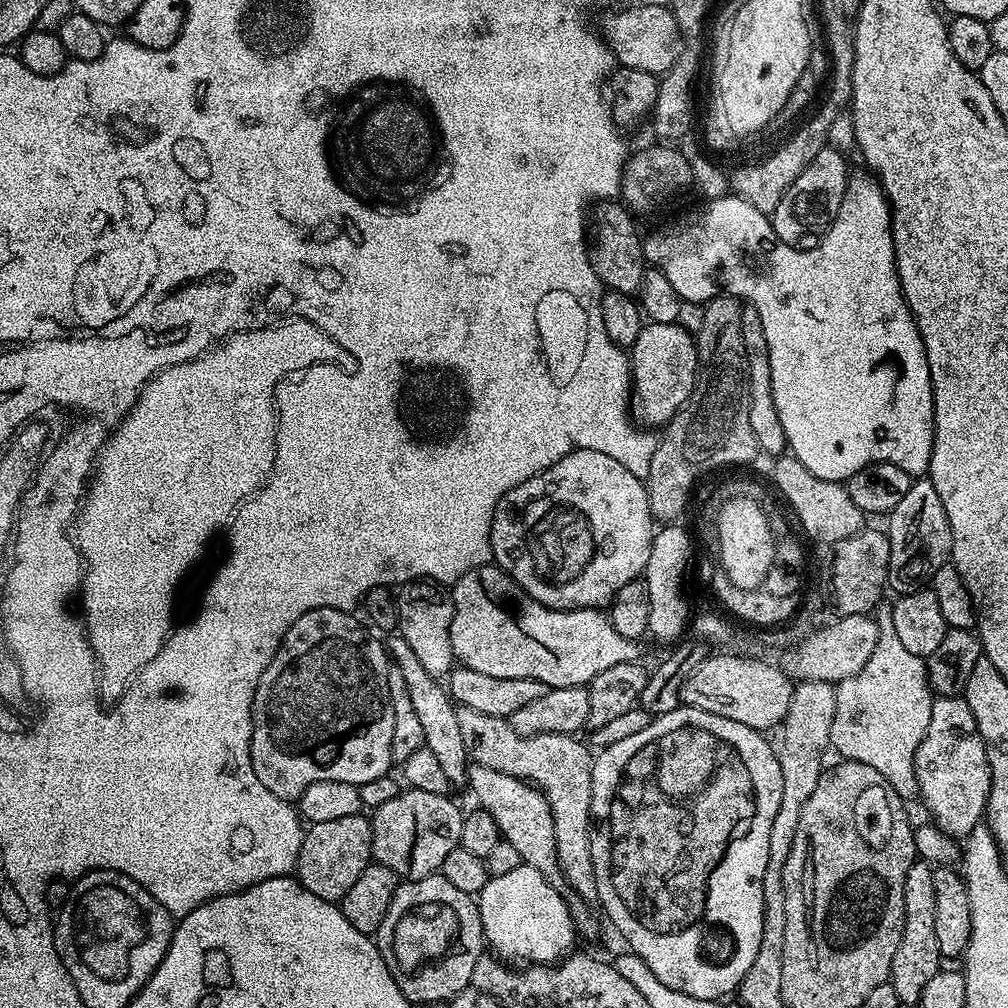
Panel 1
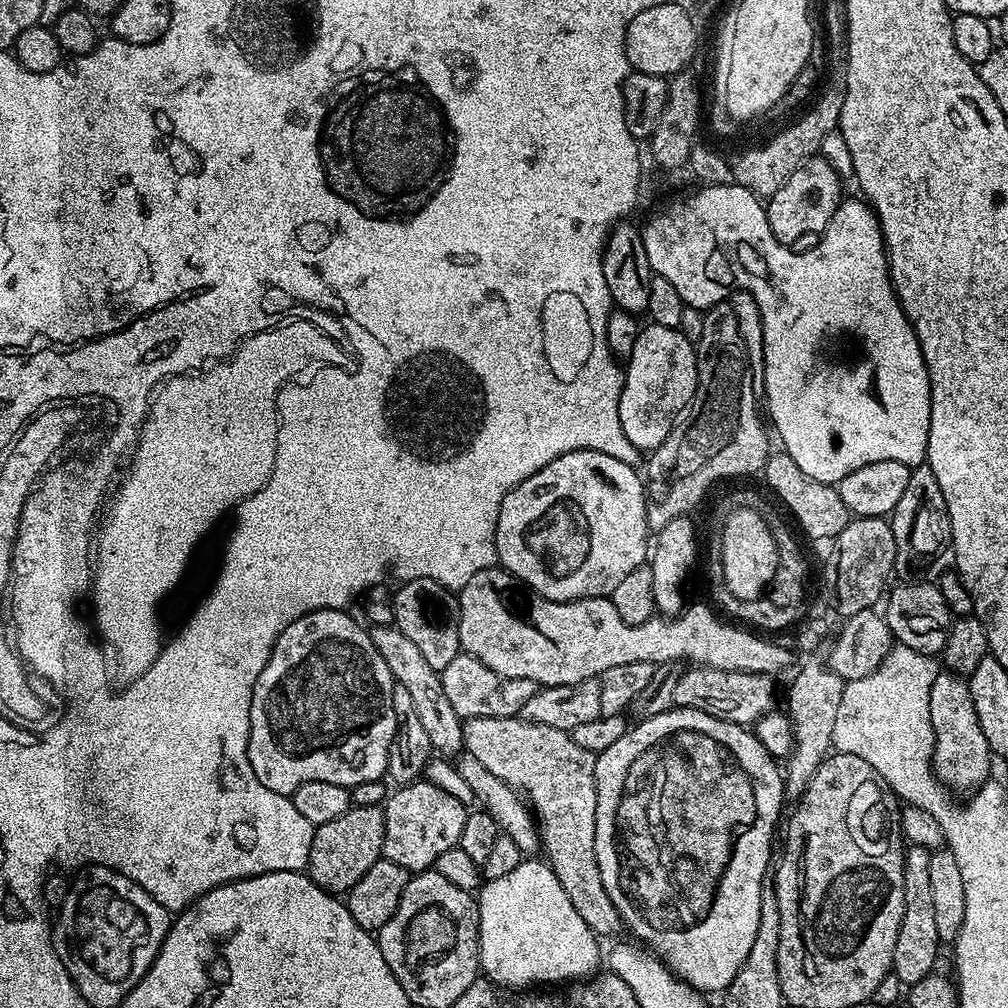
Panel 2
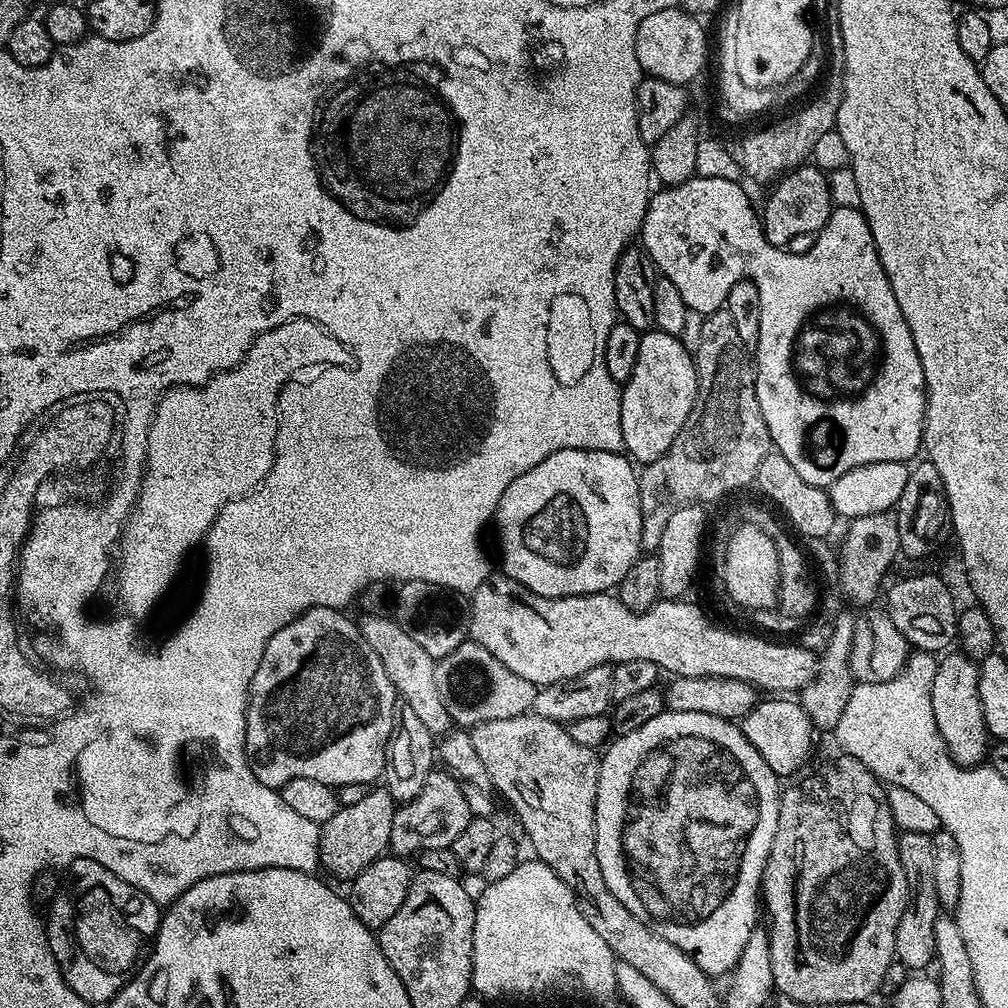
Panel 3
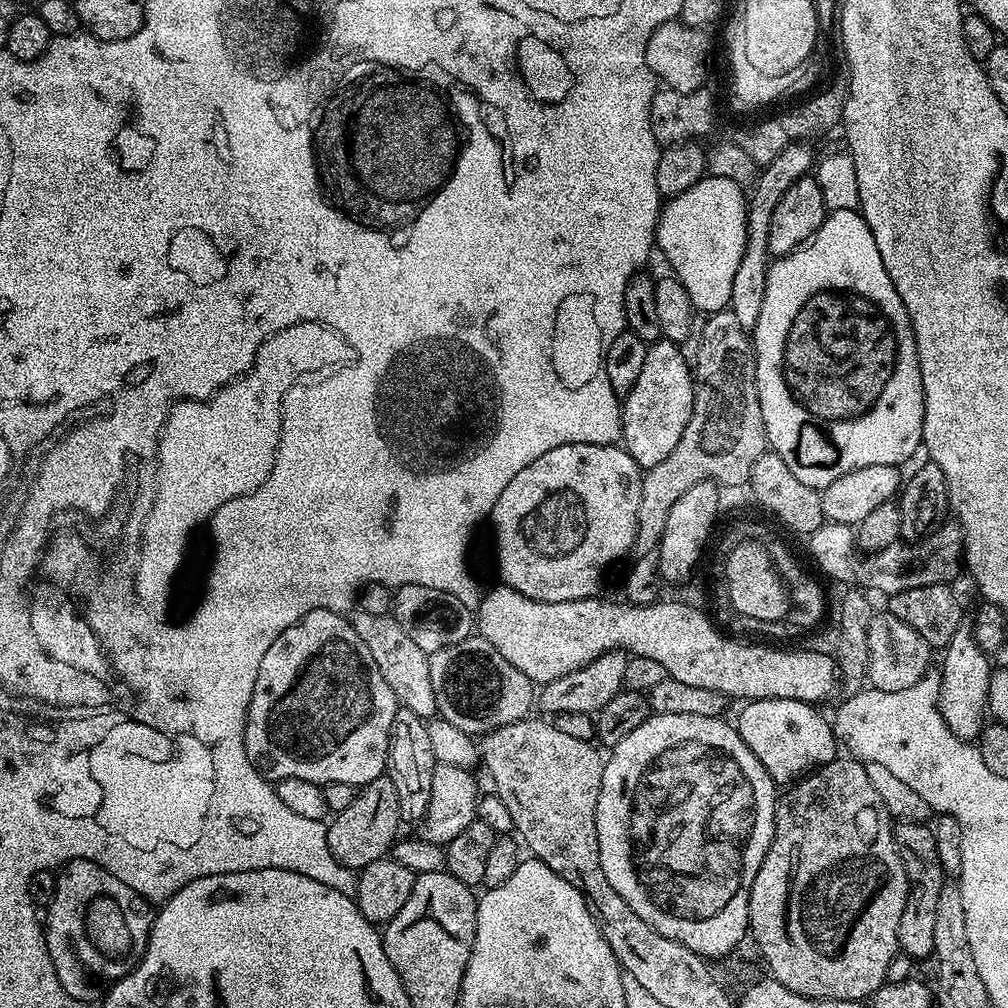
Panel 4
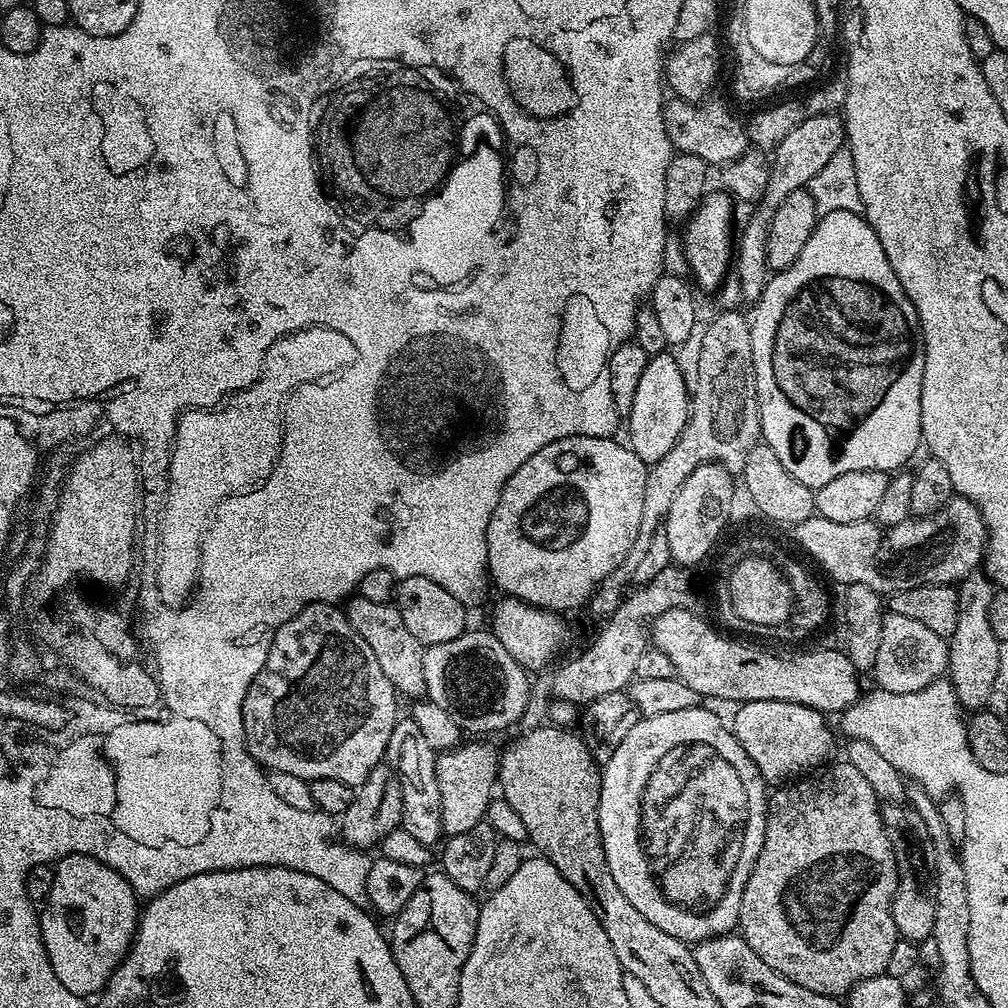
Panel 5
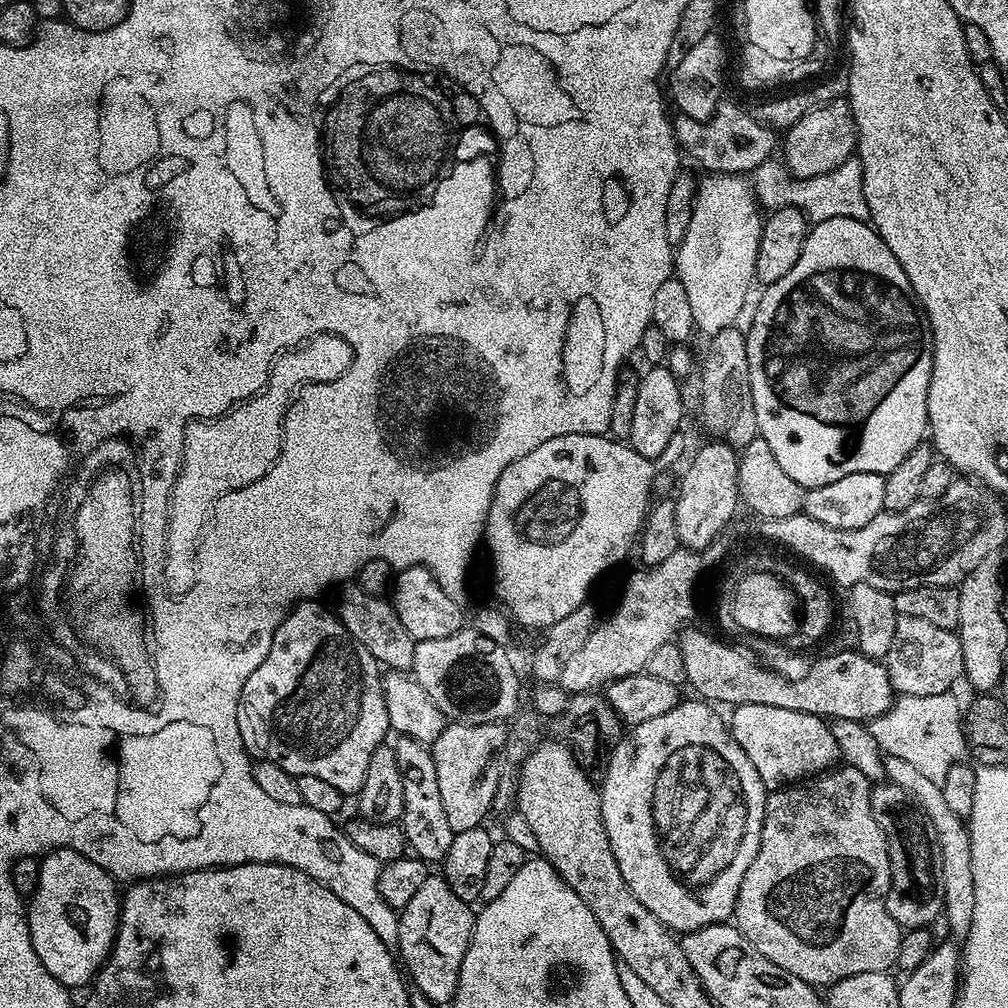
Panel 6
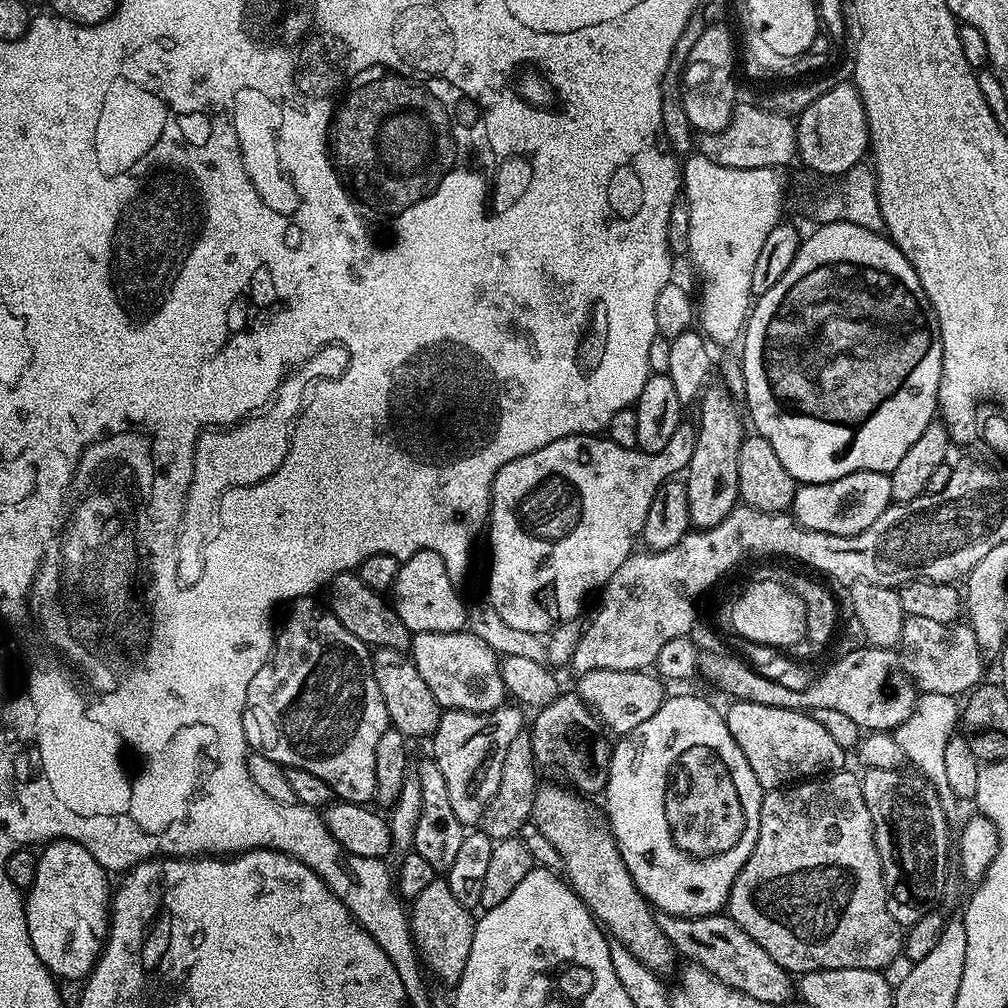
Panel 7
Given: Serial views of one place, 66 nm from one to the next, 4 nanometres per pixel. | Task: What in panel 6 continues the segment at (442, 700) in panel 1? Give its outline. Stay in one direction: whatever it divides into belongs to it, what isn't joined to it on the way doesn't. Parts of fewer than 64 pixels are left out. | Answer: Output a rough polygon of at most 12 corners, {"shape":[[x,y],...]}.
{"shape":[[345,583],[338,615],[385,669],[411,669],[416,640],[391,603]]}

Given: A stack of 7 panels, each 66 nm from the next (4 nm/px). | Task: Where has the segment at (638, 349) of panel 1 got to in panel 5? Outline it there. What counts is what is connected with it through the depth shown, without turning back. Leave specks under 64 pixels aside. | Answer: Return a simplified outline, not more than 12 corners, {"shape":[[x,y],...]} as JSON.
{"shape":[[665,350],[648,357],[626,417],[645,466],[688,424],[690,384]]}

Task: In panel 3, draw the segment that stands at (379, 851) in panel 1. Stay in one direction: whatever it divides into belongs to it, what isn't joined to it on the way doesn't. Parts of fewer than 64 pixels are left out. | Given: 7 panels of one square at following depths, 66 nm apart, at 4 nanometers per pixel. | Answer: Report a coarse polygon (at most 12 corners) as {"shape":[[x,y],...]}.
{"shape":[[433,770],[397,807],[388,847],[401,858],[451,848],[472,811],[461,781]]}

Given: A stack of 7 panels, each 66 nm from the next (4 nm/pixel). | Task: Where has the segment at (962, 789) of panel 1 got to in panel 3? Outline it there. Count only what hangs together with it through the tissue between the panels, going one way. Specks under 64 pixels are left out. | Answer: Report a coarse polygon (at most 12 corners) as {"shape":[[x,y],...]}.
{"shape":[[939,657],[930,706],[957,764],[989,755],[977,661]]}

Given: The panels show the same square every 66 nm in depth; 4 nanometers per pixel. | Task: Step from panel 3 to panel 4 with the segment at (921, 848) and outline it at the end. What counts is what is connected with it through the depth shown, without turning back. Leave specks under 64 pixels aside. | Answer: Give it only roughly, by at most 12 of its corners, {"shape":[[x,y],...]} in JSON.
{"shape":[[900,822],[908,875],[899,951],[920,962],[934,948],[934,910],[946,882],[932,828]]}

